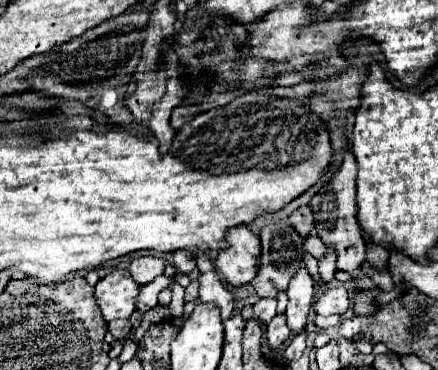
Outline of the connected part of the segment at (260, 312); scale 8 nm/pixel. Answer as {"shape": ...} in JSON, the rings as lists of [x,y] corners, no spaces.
{"shape":[[[260,299],[254,305],[254,317],[262,323],[270,323],[276,315],[276,299]]]}

